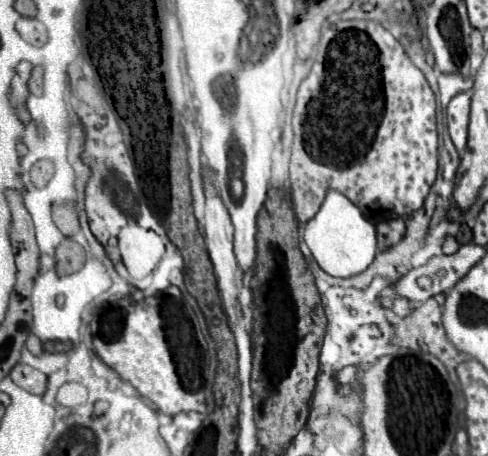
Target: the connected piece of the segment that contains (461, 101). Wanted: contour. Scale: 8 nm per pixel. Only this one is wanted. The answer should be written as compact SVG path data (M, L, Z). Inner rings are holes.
M458 93L456 97L452 97L452 101L448 103L448 131L450 137L458 149L458 153L462 153L466 149L466 137L468 137L468 115L470 115L470 93Z

